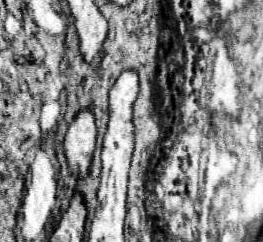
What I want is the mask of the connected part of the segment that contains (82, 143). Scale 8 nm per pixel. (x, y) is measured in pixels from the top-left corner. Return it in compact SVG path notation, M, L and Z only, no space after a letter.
M87 109L81 111L67 129L63 147L65 147L69 171L75 179L89 177L89 167L95 151L95 135L97 135L95 119Z

